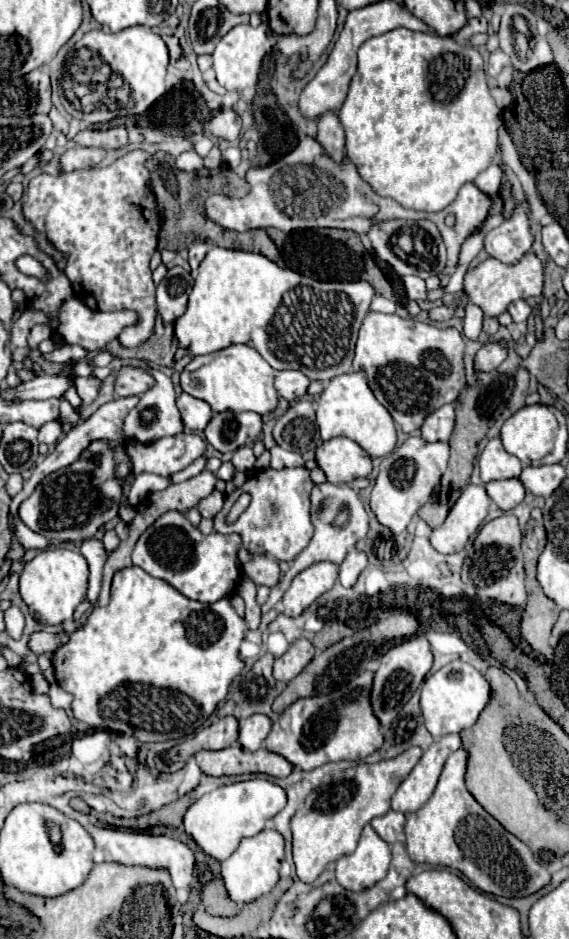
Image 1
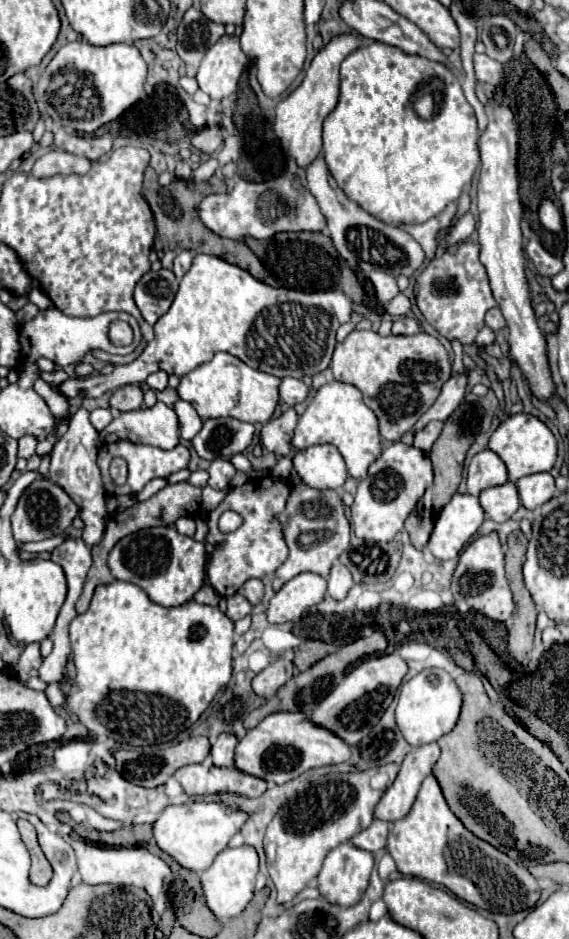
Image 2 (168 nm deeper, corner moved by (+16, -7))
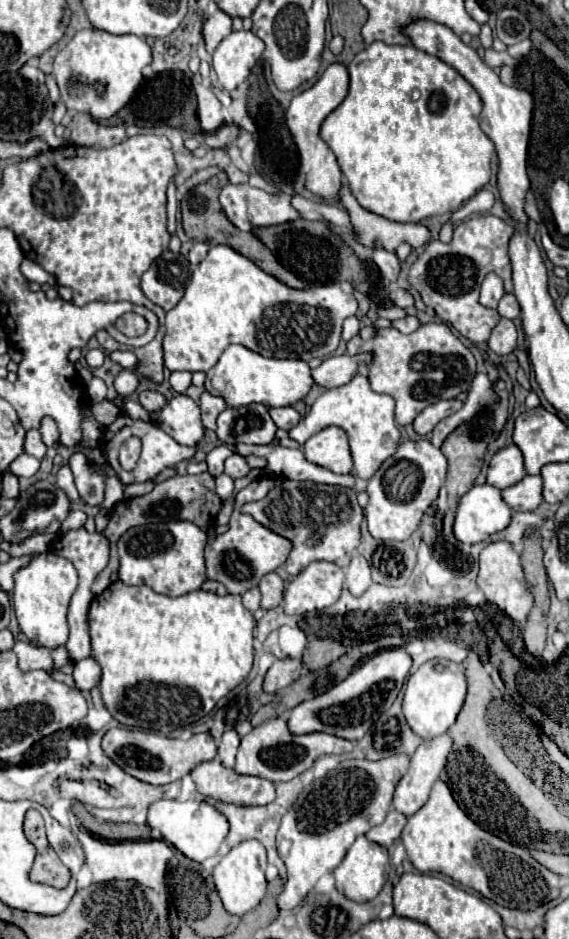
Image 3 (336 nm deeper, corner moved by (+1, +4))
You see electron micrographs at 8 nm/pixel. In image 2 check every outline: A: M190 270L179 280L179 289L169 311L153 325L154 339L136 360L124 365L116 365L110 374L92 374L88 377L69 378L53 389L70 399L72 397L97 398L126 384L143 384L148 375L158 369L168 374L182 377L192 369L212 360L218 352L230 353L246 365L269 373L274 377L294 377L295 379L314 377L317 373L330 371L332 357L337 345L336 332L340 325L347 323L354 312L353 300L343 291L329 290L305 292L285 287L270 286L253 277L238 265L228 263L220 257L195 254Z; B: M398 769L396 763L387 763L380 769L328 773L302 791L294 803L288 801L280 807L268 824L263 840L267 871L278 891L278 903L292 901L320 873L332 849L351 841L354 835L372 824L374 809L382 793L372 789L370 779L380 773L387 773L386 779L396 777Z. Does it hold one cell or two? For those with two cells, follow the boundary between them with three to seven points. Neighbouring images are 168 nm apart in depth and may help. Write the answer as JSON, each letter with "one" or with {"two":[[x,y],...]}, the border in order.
{"A":"one","B":"one"}

